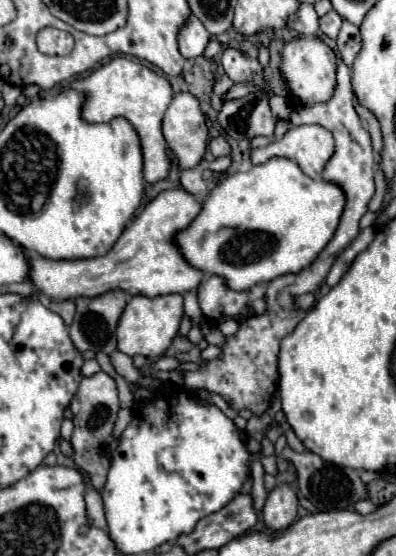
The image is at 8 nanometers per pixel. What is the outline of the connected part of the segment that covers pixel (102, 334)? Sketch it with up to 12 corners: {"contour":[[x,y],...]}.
{"contour":[[128,294],[78,298],[70,338],[78,350],[116,350]]}

